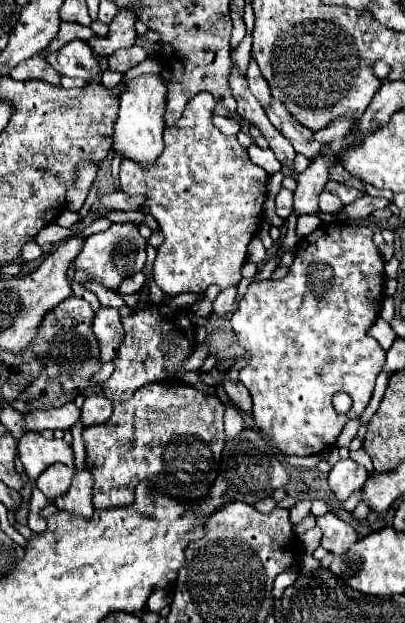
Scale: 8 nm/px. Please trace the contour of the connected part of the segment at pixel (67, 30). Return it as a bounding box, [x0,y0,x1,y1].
[46,21,94,53]

